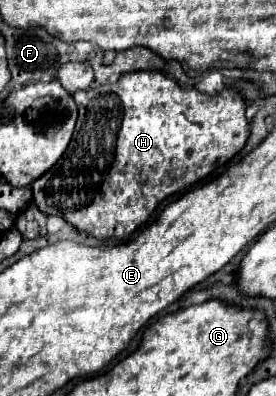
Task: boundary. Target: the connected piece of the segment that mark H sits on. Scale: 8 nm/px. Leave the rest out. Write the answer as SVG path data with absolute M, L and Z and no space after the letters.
M136 71L136 73L124 73L116 85L100 85L96 89L84 89L74 93L74 101L78 105L78 121L76 121L76 129L72 135L72 141L68 145L68 149L64 151L64 155L60 157L60 161L50 167L42 177L38 177L30 187L34 193L34 205L46 213L46 215L60 215L64 217L72 227L76 227L78 231L88 233L90 237L96 239L126 239L130 237L140 225L144 225L148 221L148 217L152 215L152 211L170 195L174 195L180 189L188 189L190 185L194 185L196 181L204 179L206 175L210 175L216 167L226 165L246 143L248 135L250 135L250 127L248 127L248 119L246 119L246 101L242 99L240 93L236 93L234 89L224 89L220 95L210 97L204 95L196 89L184 89L180 87L176 81L168 79L162 73L156 71Z

